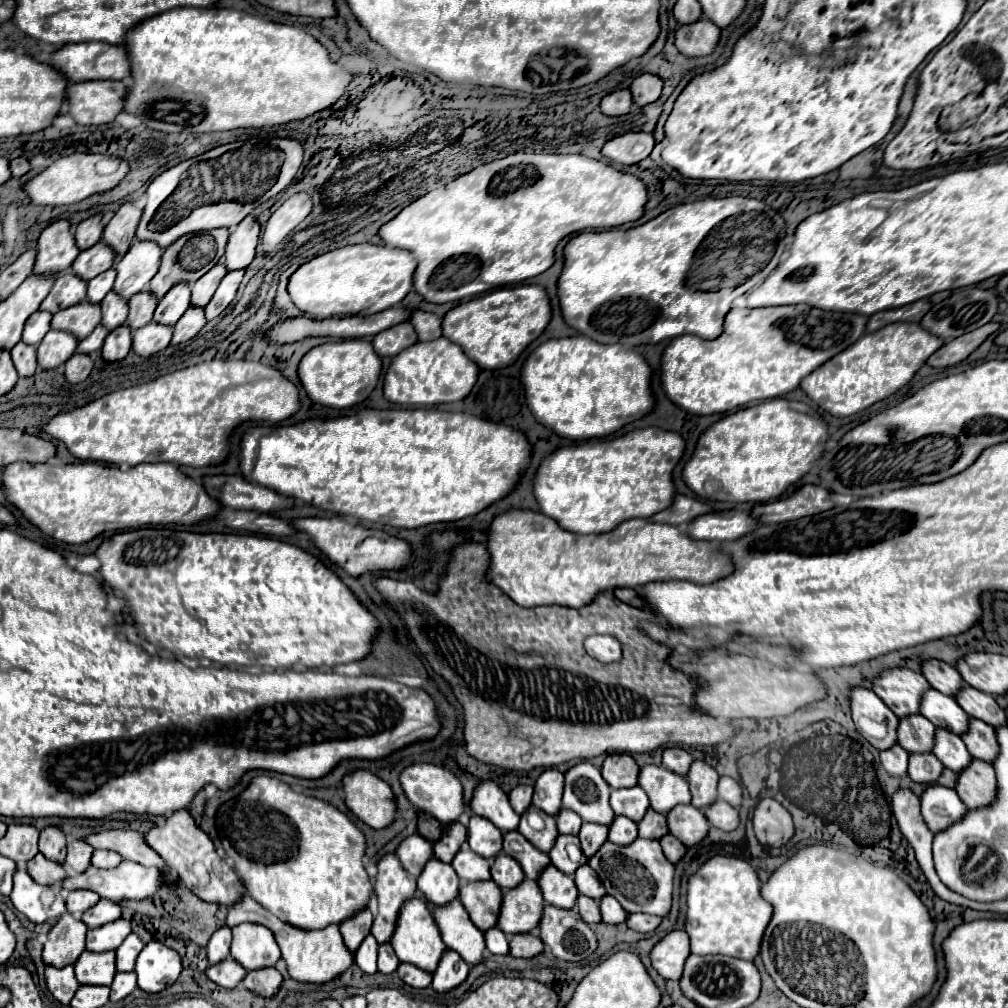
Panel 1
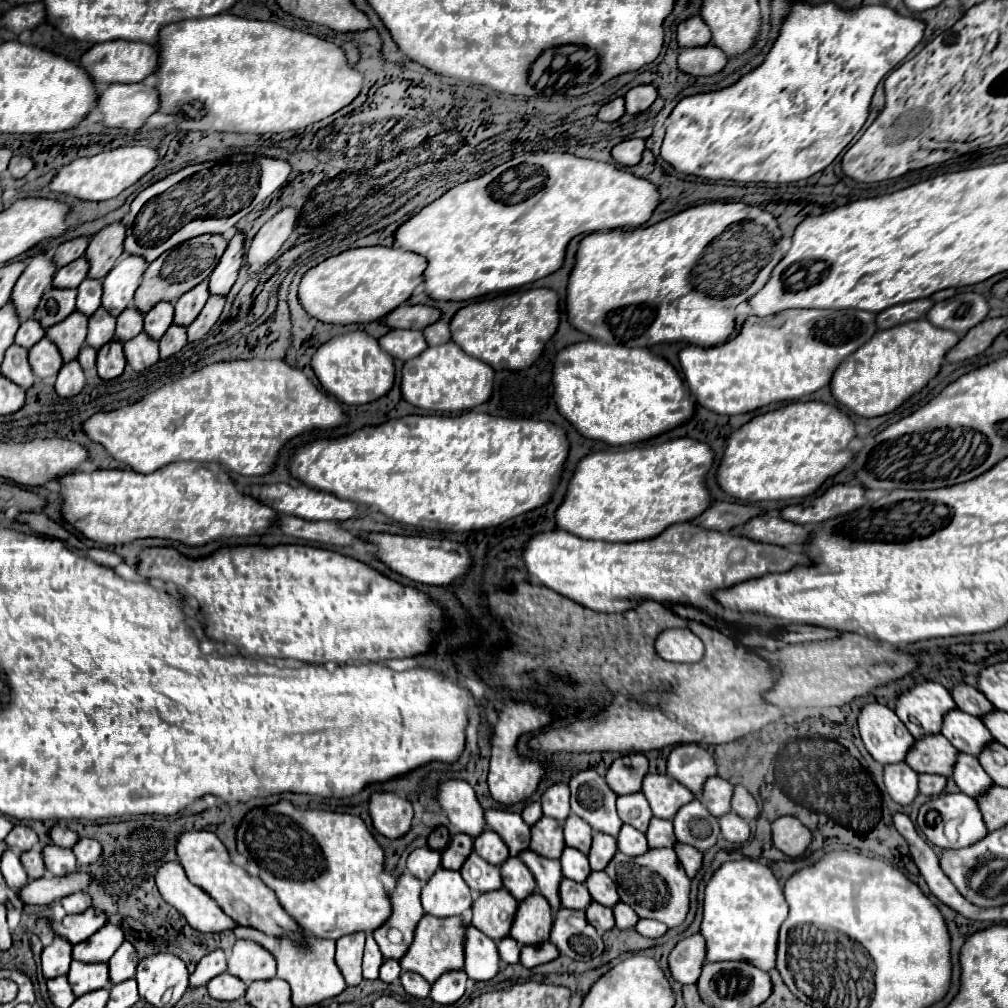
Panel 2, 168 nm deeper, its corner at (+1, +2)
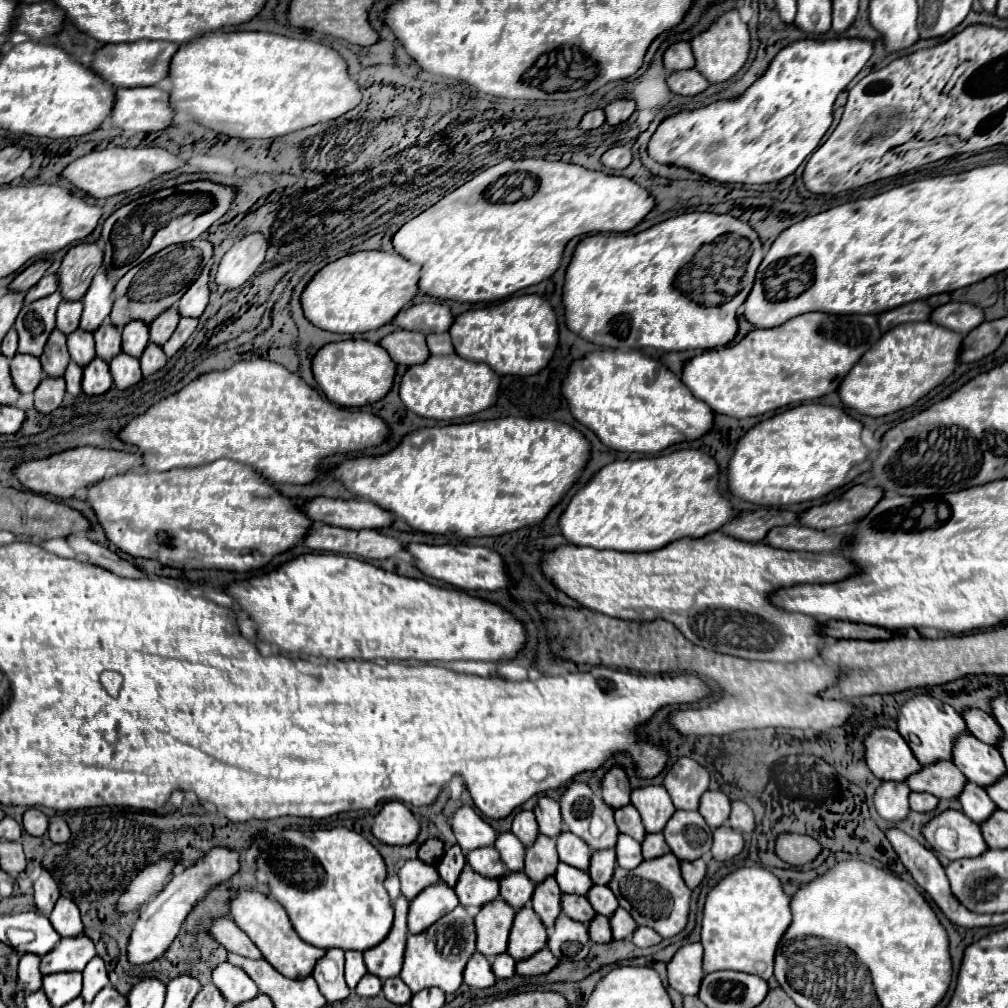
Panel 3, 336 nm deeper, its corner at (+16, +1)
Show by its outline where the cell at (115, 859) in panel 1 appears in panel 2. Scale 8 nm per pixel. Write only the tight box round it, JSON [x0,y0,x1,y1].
[73,838,103,866]

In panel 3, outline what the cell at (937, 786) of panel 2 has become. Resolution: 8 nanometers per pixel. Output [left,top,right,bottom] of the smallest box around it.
[910,793,938,813]

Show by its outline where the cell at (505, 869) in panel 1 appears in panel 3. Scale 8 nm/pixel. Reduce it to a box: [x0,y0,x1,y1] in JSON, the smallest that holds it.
[500,873,536,909]

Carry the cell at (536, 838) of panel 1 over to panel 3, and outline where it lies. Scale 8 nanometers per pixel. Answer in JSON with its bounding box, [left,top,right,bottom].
[524,835,560,883]

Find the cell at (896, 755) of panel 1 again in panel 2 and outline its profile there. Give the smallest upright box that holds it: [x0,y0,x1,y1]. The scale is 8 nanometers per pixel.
[883,762,917,806]

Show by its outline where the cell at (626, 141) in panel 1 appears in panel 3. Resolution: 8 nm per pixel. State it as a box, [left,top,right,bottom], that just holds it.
[602,145,632,169]

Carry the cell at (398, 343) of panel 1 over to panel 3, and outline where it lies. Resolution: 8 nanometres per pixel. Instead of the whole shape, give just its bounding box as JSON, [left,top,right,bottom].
[380,331,430,365]

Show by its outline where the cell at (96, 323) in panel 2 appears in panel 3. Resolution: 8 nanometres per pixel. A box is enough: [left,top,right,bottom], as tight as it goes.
[68,331,94,367]

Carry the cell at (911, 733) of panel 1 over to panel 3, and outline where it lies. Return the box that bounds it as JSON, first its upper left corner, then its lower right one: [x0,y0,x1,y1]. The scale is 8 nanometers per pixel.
[908,763,966,799]

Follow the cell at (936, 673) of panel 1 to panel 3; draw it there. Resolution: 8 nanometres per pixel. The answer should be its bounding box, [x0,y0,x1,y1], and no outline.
[962,709,1004,747]

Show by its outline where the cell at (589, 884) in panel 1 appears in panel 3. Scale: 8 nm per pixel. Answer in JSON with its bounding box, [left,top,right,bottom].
[588,885,618,917]

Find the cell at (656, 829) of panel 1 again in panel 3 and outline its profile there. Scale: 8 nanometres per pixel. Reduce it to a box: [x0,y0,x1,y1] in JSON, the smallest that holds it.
[642,833,668,859]

